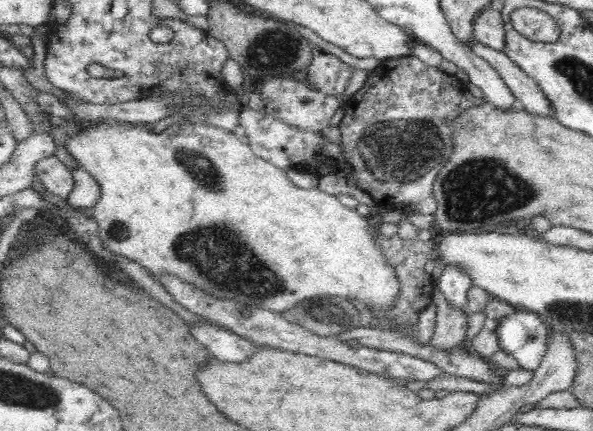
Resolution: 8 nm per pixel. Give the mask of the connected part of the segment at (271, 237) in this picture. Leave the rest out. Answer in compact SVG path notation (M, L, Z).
M99 121L94 124L85 124L76 134L67 136L65 147L76 159L79 167L88 171L101 186L101 197L95 203L92 211L99 222L99 234L103 238L105 247L109 251L141 265L143 269L147 269L153 275L154 279L168 278L169 275L172 275L173 278L189 283L213 298L239 302L245 304L247 308L261 307L282 316L283 313L294 309L301 301L315 297L355 299L355 301L367 305L371 313L377 312L377 314L387 314L399 304L402 282L397 276L395 266L385 256L383 248L377 244L376 231L369 225L368 217L361 216L355 208L347 208L341 204L336 195L318 188L306 189L295 186L289 180L286 170L257 157L247 144L241 143L231 132L209 124L178 122L160 133L155 133L151 129L151 124L143 127L137 124L131 125L129 122Z

